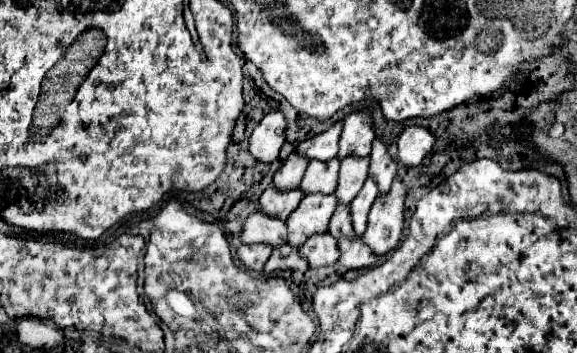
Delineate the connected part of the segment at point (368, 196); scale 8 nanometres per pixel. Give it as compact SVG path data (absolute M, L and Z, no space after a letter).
M369 177L363 185L363 189L359 191L359 195L351 201L349 209L351 209L351 221L353 221L353 229L357 235L363 235L365 233L365 227L367 227L367 215L369 215L369 209L377 197L377 185L375 181Z

